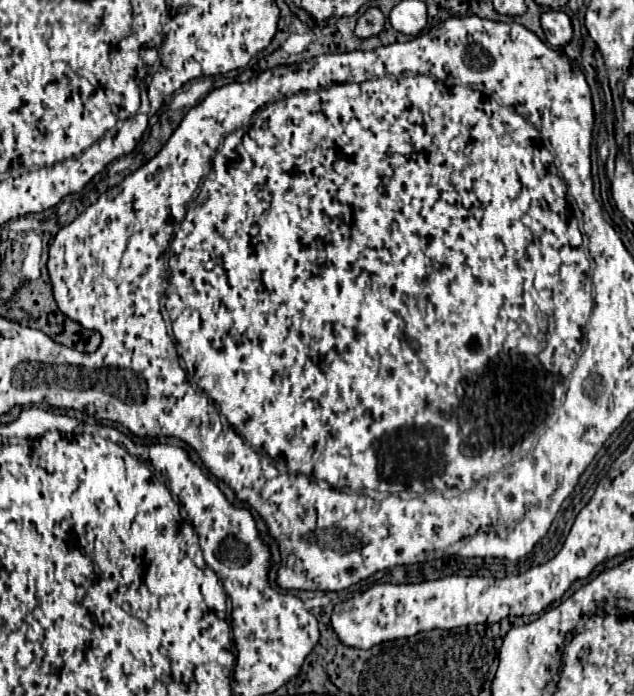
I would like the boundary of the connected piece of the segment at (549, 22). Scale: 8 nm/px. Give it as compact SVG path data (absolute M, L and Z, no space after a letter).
M546 11L542 15L542 29L552 47L562 47L572 39L570 17L562 11Z

